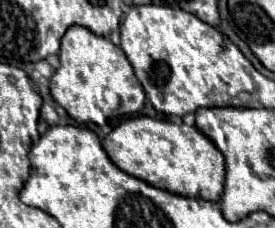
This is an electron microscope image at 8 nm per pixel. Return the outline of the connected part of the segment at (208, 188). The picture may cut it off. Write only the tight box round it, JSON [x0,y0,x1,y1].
[102,116,224,202]

